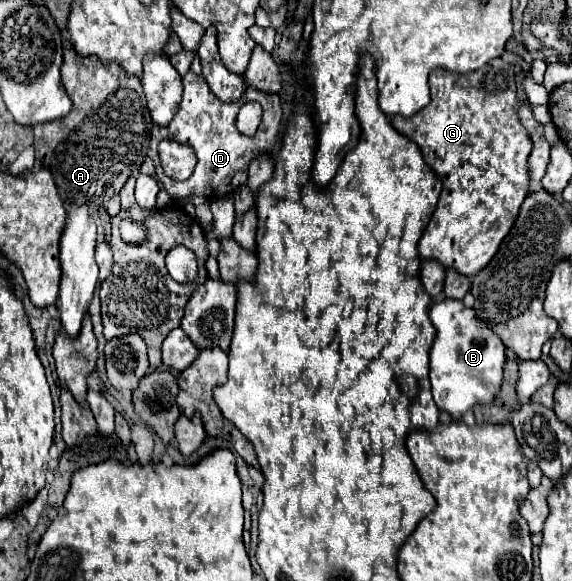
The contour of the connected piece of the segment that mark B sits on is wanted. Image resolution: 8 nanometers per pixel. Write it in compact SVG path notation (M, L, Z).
M458 299L434 303L430 307L430 319L436 327L436 339L430 351L432 395L438 409L450 413L454 421L460 421L466 411L478 405L490 405L496 399L502 387L506 345Z

